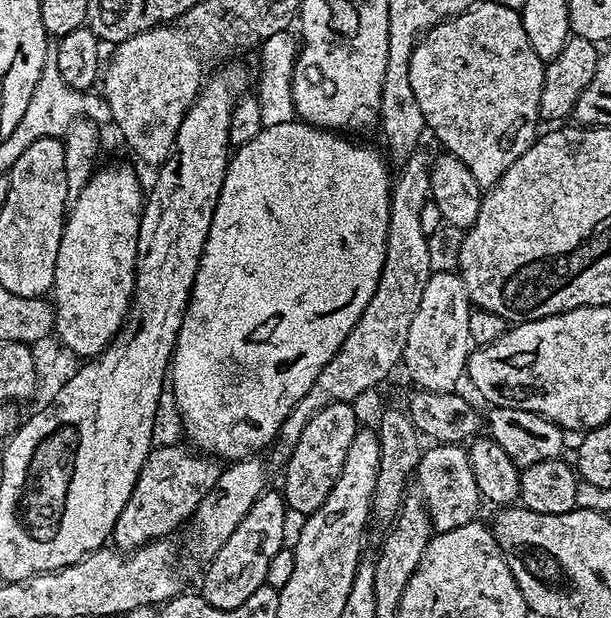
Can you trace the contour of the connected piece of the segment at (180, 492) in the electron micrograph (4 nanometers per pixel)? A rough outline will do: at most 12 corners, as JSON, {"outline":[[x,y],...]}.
{"outline":[[157,444],[112,528],[131,551],[171,533],[218,483],[221,462]]}

